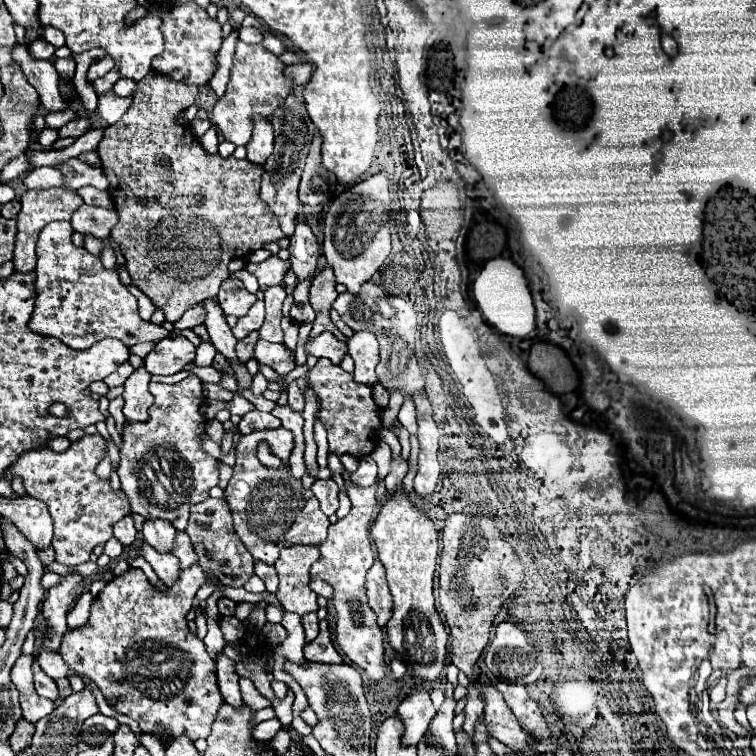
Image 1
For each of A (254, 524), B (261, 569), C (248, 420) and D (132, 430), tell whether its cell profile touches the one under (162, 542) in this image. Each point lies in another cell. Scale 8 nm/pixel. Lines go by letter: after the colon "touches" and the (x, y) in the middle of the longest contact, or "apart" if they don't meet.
A: apart
B: apart
C: apart
D: touches (164, 520)

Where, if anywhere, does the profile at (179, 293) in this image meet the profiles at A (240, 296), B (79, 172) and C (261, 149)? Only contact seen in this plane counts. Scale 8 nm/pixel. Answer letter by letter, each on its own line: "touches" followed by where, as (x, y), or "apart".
A: touches (220, 284)
B: touches (106, 178)
C: touches (253, 162)

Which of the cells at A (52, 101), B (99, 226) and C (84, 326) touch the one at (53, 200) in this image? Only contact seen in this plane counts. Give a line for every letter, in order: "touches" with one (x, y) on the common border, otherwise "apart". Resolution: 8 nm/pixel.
A: apart
B: touches (75, 210)
C: touches (37, 239)

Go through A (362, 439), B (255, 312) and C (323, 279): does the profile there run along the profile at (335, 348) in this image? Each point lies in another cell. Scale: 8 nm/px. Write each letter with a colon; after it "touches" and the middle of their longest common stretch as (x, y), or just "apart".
A: touches (330, 360)
B: apart
C: touches (329, 332)

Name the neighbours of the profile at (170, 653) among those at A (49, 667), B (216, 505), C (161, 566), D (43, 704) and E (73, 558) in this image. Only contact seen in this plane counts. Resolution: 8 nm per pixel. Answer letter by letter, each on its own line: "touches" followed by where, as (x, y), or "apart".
A: touches (64, 660)
B: touches (201, 568)
C: touches (177, 579)
D: apart
E: apart

